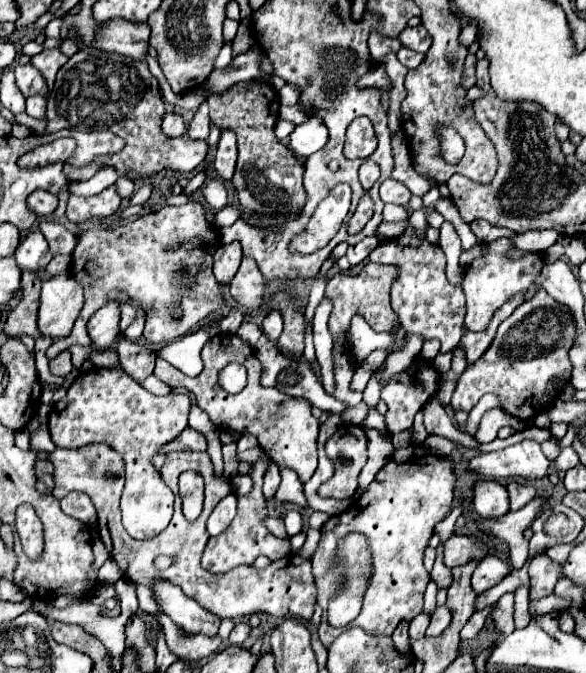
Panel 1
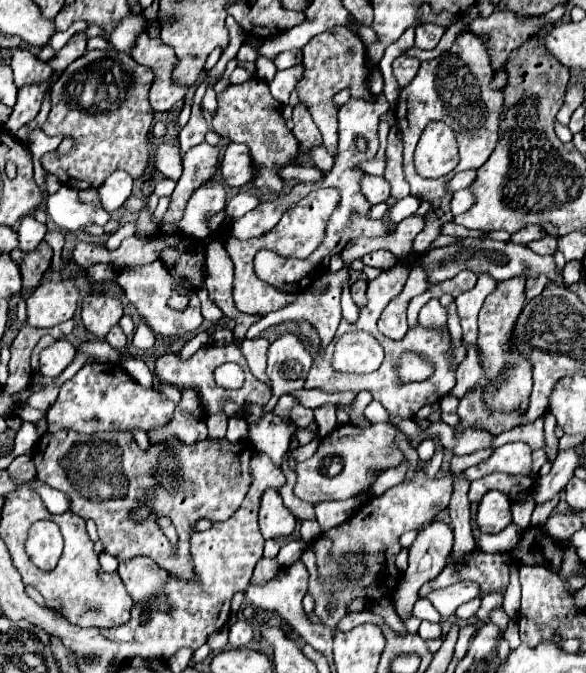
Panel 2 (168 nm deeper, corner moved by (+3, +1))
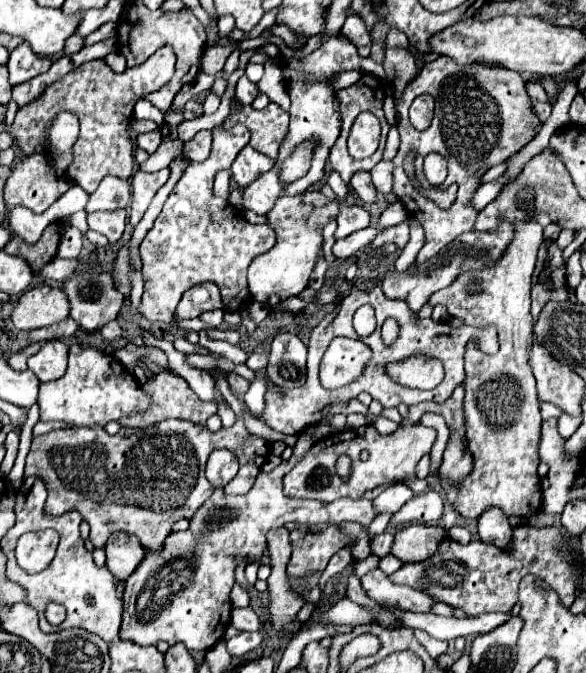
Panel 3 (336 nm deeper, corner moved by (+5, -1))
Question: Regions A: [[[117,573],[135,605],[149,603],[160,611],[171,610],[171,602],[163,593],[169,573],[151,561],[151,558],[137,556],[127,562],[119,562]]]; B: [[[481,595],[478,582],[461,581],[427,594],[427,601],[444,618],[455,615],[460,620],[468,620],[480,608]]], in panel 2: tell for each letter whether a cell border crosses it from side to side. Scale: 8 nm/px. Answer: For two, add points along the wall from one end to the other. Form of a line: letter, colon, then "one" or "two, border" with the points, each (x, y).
A: one
B: two, border (480, 596), (477, 595), (462, 603), (454, 611), (455, 614)

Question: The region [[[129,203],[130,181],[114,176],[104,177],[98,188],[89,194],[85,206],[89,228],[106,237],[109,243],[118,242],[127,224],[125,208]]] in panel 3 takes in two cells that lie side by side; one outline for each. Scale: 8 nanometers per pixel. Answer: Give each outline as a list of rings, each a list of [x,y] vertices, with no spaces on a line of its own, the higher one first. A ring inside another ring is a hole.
[[[114,176],[104,177],[98,188],[89,194],[85,211],[87,214],[99,211],[115,211],[125,209],[131,203],[131,185]]]
[[[119,209],[87,214],[87,220],[90,229],[106,237],[109,243],[116,243],[122,238],[128,216],[125,209]]]

